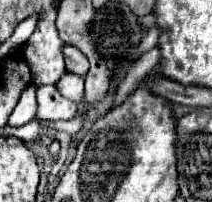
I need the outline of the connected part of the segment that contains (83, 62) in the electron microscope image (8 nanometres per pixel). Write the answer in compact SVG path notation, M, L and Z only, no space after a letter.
M64 46L62 48L64 60L66 60L66 70L84 76L88 72L88 58L74 46Z

